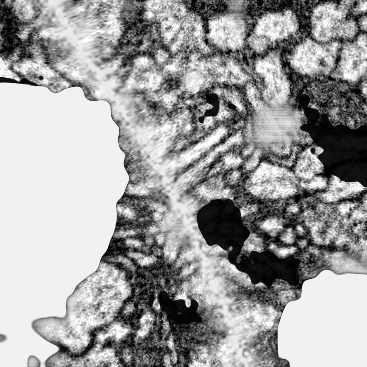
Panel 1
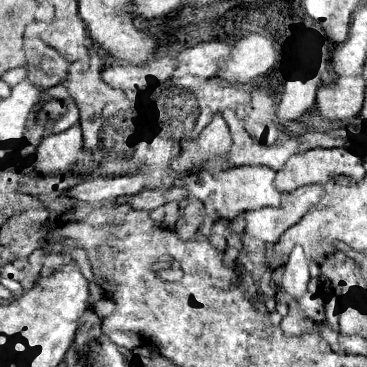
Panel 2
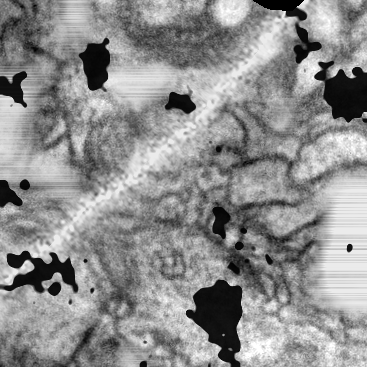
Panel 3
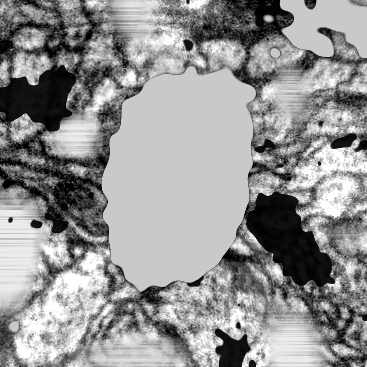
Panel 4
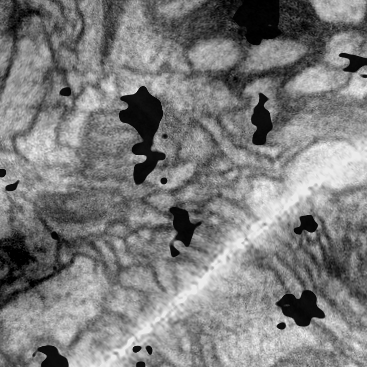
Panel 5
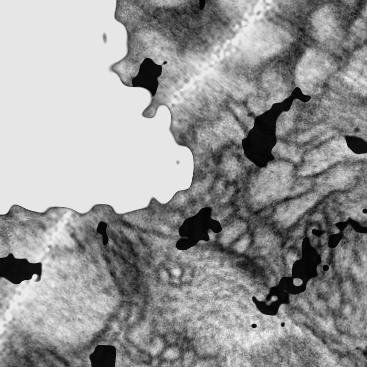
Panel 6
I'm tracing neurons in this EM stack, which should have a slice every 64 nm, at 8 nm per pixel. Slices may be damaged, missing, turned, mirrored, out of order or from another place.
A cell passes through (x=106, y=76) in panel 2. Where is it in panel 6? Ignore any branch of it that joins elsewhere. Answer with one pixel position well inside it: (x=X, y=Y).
(x=149, y=52)

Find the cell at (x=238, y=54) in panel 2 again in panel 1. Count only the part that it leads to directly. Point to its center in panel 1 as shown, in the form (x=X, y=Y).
(x=273, y=27)

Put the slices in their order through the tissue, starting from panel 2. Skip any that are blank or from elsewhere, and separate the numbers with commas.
2, 3, 6, 4, 5, 1

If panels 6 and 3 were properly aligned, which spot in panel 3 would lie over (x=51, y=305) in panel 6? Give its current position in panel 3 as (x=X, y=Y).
(x=48, y=315)

